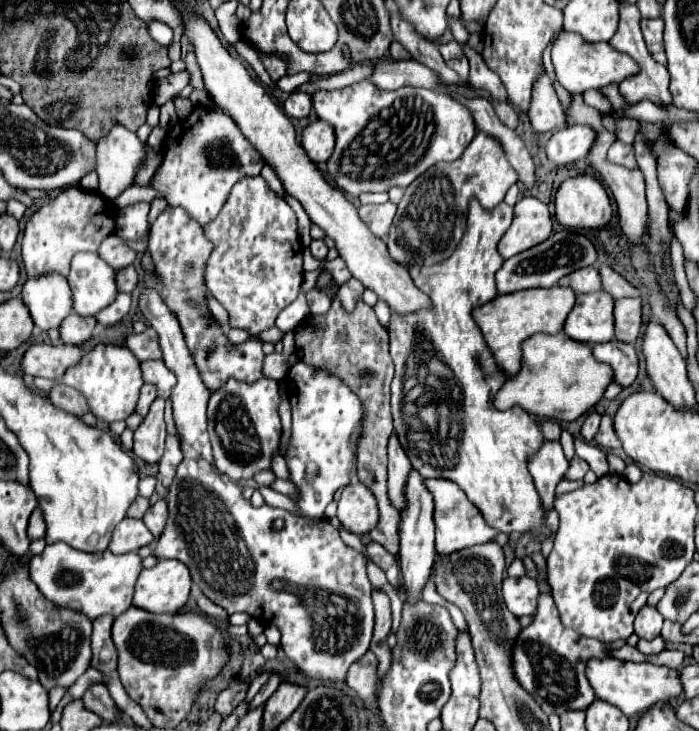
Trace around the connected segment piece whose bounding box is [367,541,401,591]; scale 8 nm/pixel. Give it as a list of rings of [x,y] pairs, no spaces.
[[[371,541],[371,543],[367,545],[367,555],[369,555],[369,559],[371,559],[377,567],[381,567],[381,569],[387,573],[389,583],[391,583],[397,591],[401,591],[401,585],[399,585],[399,581],[401,581],[399,561],[397,561],[389,551],[385,551],[383,545],[379,545],[379,543],[375,543],[375,541]]]

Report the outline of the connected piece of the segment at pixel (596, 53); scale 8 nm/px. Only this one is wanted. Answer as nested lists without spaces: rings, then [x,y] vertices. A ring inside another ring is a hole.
[[[561,31],[551,47],[551,59],[557,73],[557,81],[569,91],[569,93],[583,93],[587,89],[599,89],[607,83],[621,83],[627,75],[637,73],[637,65],[631,57],[617,53],[609,47],[609,43],[587,43],[579,33]]]

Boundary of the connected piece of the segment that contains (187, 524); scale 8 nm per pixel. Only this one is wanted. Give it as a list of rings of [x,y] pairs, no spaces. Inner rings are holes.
[[[153,289],[141,293],[139,305],[147,323],[159,335],[159,347],[167,369],[173,371],[177,377],[177,385],[171,389],[169,399],[173,405],[177,437],[181,441],[183,451],[183,461],[179,463],[177,475],[169,485],[167,525],[153,547],[153,555],[157,559],[183,561],[189,567],[193,583],[199,587],[199,591],[209,597],[215,605],[223,607],[229,615],[241,611],[257,619],[265,627],[275,625],[281,633],[281,647],[285,655],[305,677],[313,681],[345,681],[349,665],[367,653],[375,623],[373,603],[369,595],[369,579],[365,571],[365,557],[359,551],[347,547],[341,541],[339,531],[325,519],[295,517],[283,509],[273,509],[269,505],[263,505],[259,509],[251,507],[251,503],[241,497],[241,489],[237,487],[237,483],[229,477],[223,477],[215,469],[211,443],[207,435],[209,393],[195,369],[195,361],[191,361],[191,353],[183,341],[179,323],[175,321],[175,315],[167,309],[167,305],[161,301],[159,293]],[[275,519],[285,521],[285,527],[279,533],[271,531],[271,523]]]

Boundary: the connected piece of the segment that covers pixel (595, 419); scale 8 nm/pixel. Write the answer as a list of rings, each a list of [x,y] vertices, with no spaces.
[[[595,411],[587,415],[587,419],[585,419],[583,427],[581,427],[581,437],[583,437],[587,443],[593,441],[593,437],[595,437],[595,433],[597,433],[597,429],[599,429],[599,419],[601,419],[601,415],[595,413]]]

